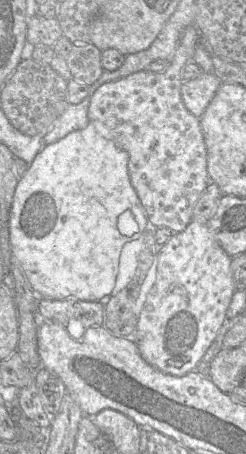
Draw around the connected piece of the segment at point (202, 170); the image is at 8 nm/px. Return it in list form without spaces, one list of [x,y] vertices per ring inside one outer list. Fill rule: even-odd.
[[[196,25],[182,32],[169,66],[161,72],[141,70],[102,84],[91,95],[88,117],[96,130],[112,140],[128,154],[131,184],[140,199],[151,227],[169,228],[173,233],[183,231],[192,221],[198,199],[210,183],[207,169],[207,150],[200,119],[184,105],[181,96],[182,71],[192,61],[201,34]]]

